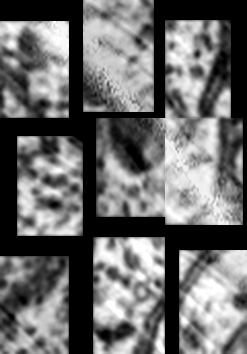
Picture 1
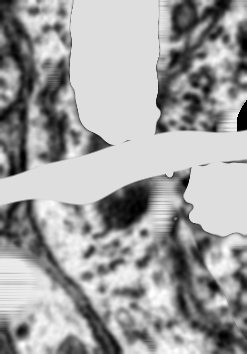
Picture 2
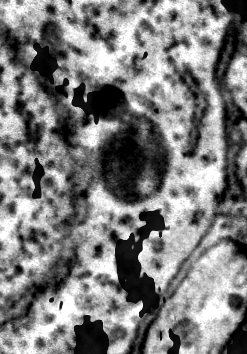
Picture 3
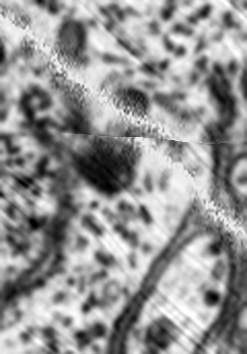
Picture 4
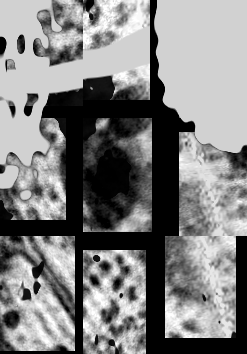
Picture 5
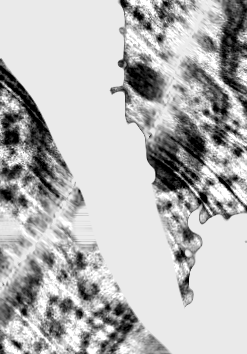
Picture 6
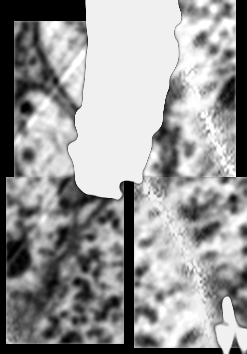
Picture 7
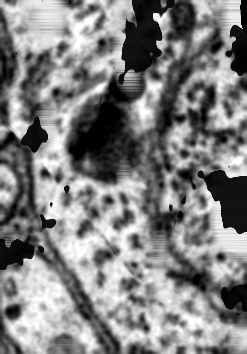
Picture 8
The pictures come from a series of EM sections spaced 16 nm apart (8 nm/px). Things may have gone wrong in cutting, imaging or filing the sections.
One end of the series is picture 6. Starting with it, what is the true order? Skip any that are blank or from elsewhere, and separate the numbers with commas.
6, 1, 3, 5, 8, 4, 2, 7

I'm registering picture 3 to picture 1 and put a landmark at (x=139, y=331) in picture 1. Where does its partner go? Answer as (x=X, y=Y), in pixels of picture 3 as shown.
(x=129, y=334)

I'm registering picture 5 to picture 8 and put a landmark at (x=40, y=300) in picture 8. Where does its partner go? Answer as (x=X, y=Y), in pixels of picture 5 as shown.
(x=36, y=308)

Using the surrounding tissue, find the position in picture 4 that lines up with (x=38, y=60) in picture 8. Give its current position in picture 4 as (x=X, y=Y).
(x=221, y=72)

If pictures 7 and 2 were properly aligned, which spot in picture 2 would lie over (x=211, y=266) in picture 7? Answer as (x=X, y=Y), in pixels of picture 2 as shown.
(x=226, y=321)

